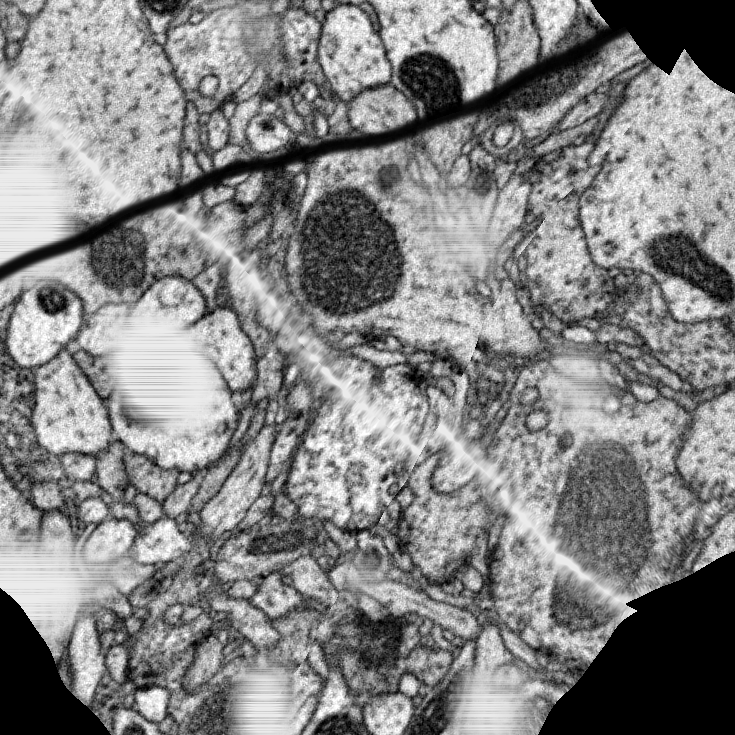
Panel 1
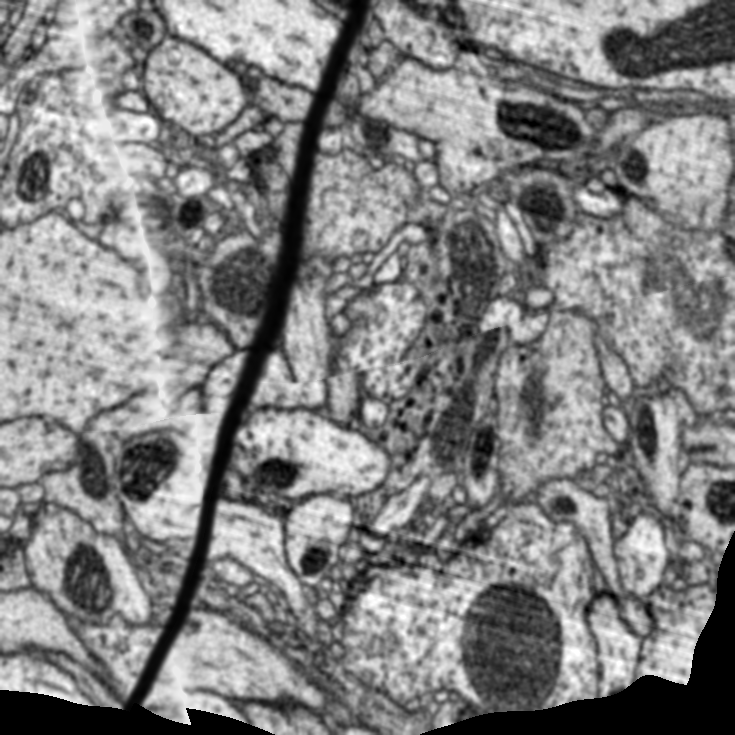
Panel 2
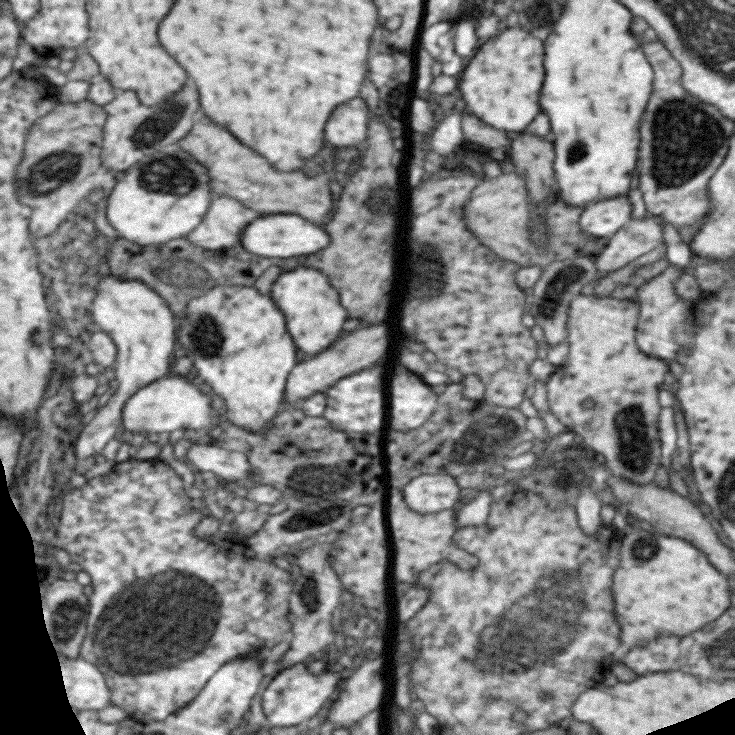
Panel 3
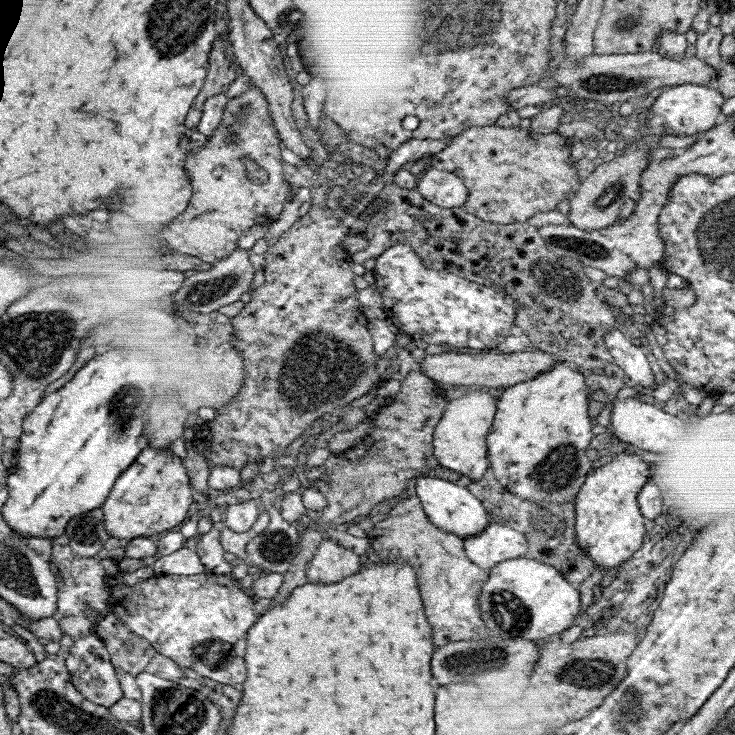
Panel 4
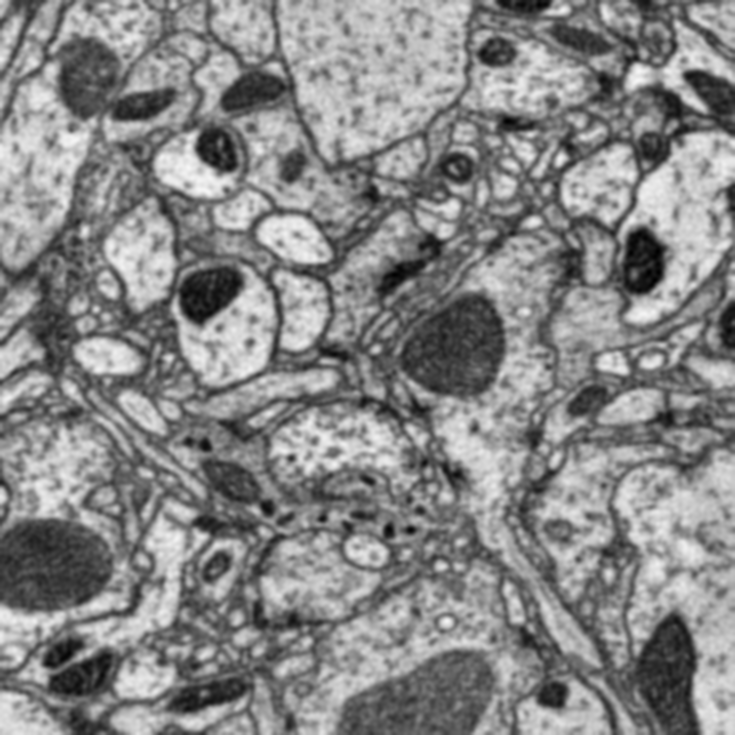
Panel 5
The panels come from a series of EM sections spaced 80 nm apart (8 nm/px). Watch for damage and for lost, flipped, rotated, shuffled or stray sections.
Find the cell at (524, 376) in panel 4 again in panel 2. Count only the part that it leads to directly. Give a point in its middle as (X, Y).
(305, 341)

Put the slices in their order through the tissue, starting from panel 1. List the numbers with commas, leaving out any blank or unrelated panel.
1, 5, 4, 3, 2

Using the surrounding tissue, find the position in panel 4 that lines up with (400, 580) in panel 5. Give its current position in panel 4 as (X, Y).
(420, 156)

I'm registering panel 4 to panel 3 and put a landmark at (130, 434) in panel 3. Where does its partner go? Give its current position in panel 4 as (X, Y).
(677, 415)

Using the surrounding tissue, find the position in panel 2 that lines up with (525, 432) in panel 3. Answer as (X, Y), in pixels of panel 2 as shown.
(480, 218)

